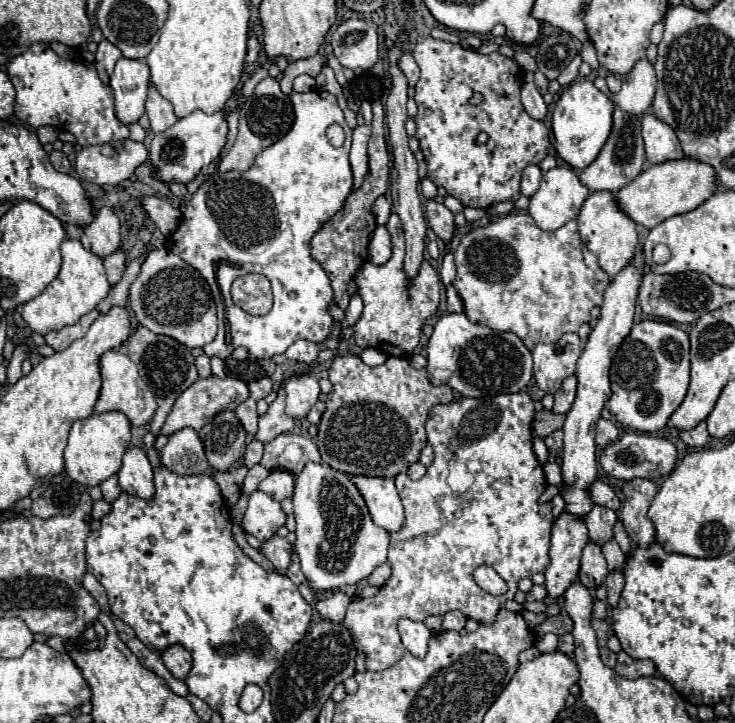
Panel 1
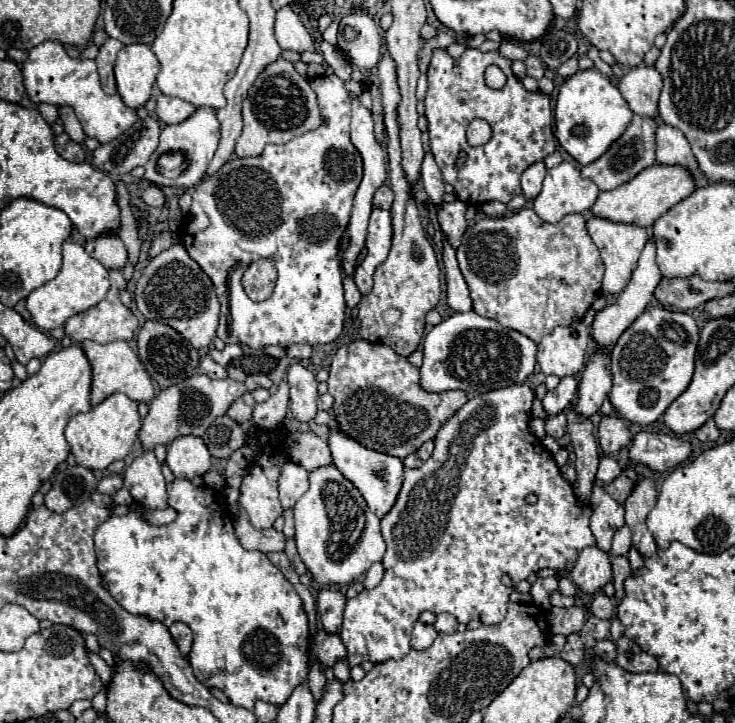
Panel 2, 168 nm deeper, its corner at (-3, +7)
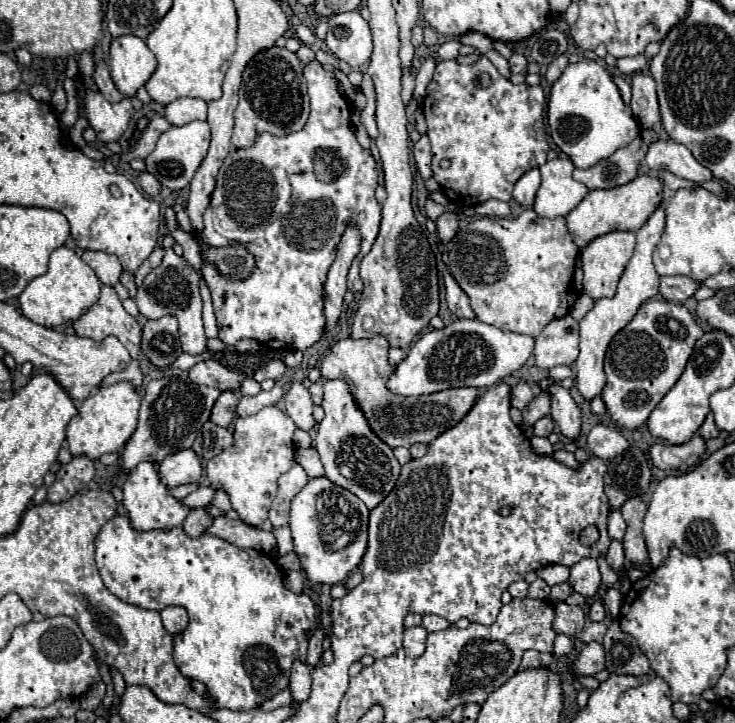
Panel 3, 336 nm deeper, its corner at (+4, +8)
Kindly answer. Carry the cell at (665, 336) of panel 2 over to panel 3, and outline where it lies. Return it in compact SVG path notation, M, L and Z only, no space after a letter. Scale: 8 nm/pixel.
M648 300L640 306L630 324L612 338L604 360L608 382L602 390L602 400L618 426L634 430L648 420L656 404L682 376L694 344L702 334L704 330L682 304Z

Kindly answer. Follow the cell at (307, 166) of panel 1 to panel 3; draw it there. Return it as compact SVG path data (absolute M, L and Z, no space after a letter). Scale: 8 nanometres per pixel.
M314 60L304 66L304 78L310 96L310 118L306 126L300 132L286 134L282 138L260 134L252 148L234 150L228 154L218 172L216 188L210 196L210 208L204 214L204 228L198 240L200 256L202 244L208 248L226 248L226 244L238 242L250 246L246 250L256 260L254 276L236 282L230 282L228 276L222 278L214 264L206 264L206 260L202 260L202 278L210 288L220 328L218 338L226 342L226 346L234 346L242 338L252 338L274 350L306 350L316 344L326 330L326 316L322 312L326 272L334 262L336 246L344 228L354 222L362 232L362 250L354 259L348 274L348 286L352 292L362 290L362 282L358 280L358 264L360 258L370 252L378 236L382 208L374 198L374 190L378 186L376 162L368 152L360 148L354 134L350 132L350 104L338 92L334 74L324 70L320 62Z

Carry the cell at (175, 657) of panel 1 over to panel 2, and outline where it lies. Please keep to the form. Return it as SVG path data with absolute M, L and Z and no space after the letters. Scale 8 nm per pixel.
M177 621L177 623L173 623L173 625L169 627L169 631L171 631L171 635L173 635L173 639L175 639L177 647L179 647L179 651L181 651L183 655L187 655L189 649L191 649L191 643L193 643L193 631L189 629L189 625Z

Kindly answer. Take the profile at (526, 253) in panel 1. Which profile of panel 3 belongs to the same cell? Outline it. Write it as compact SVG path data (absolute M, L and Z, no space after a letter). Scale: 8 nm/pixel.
M526 208L514 218L476 218L460 230L446 248L448 268L460 288L468 294L476 318L500 330L538 338L546 324L570 314L582 294L580 248L566 228L564 216L548 220L540 218L532 208Z

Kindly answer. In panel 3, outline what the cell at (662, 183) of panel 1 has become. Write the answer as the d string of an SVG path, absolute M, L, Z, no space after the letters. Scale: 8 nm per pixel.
M640 174L632 182L624 186L616 186L612 190L592 190L588 196L566 216L568 230L574 242L584 248L592 238L612 232L612 230L632 230L636 232L648 218L654 208L662 202L662 180L658 176Z

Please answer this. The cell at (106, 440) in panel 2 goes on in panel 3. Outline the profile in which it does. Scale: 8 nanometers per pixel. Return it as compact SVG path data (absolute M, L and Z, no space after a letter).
M118 382L114 386L102 386L92 392L78 414L66 426L66 442L72 456L86 456L90 460L98 460L102 454L120 452L124 444L130 440L136 428L138 408L142 396L134 392L130 382Z

